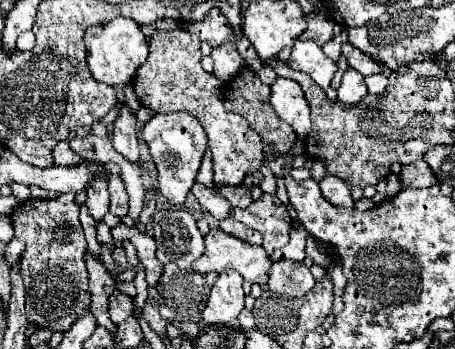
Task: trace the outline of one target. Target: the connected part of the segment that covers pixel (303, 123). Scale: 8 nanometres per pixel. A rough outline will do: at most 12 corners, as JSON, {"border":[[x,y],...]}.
{"border":[[275,80],[271,106],[303,138],[309,104],[295,80]]}

